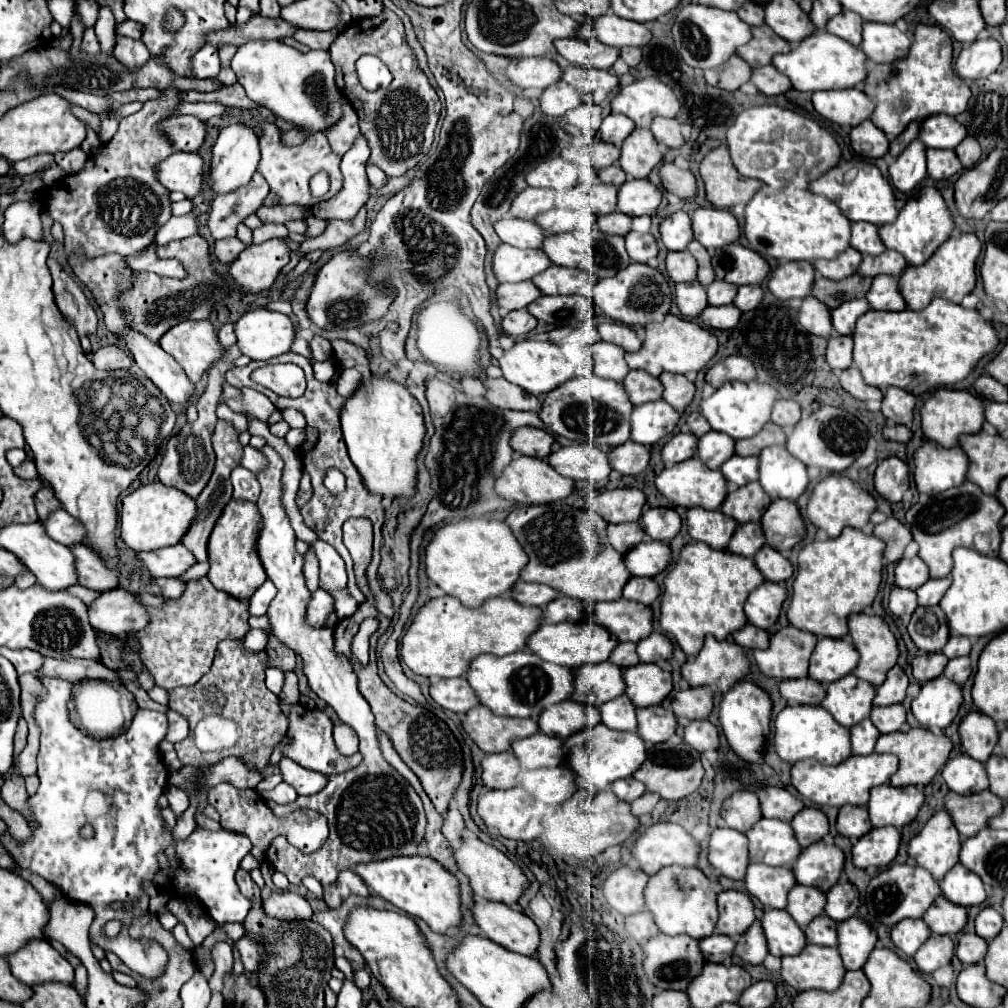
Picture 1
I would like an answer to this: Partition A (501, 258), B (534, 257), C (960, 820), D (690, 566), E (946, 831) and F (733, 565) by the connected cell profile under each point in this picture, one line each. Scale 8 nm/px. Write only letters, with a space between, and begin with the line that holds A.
A B
C
D F
E

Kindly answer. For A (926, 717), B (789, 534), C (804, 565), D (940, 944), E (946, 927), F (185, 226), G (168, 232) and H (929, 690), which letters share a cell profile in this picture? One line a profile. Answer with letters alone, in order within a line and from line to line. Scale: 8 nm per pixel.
A H
B
C
D
E
F G

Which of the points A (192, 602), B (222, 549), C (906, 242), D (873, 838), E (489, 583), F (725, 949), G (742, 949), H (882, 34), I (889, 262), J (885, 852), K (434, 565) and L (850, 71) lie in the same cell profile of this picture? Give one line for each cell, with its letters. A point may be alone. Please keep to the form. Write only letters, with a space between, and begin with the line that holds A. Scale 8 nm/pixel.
A
B
C
D J
E K
F
G
H
I
L

